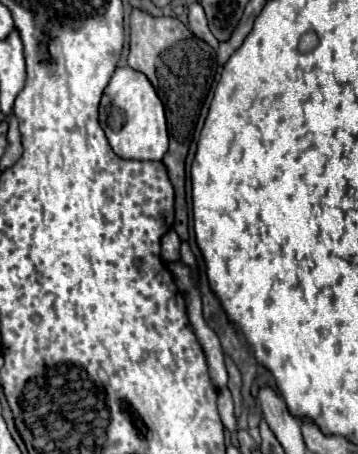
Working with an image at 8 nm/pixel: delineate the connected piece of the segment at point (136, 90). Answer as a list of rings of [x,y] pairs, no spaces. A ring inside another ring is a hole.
[[[116,68],[100,102],[100,126],[120,158],[162,160],[168,150],[168,128],[164,106],[150,80],[132,68]]]

